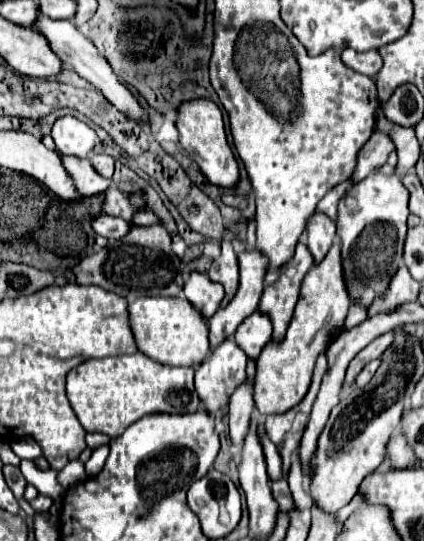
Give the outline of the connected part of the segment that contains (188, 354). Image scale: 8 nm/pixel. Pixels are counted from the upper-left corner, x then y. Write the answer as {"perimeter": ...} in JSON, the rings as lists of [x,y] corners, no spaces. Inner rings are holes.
{"perimeter":[[[138,297],[129,303],[129,325],[137,349],[163,365],[199,367],[209,355],[209,339],[203,317],[181,297]]]}

